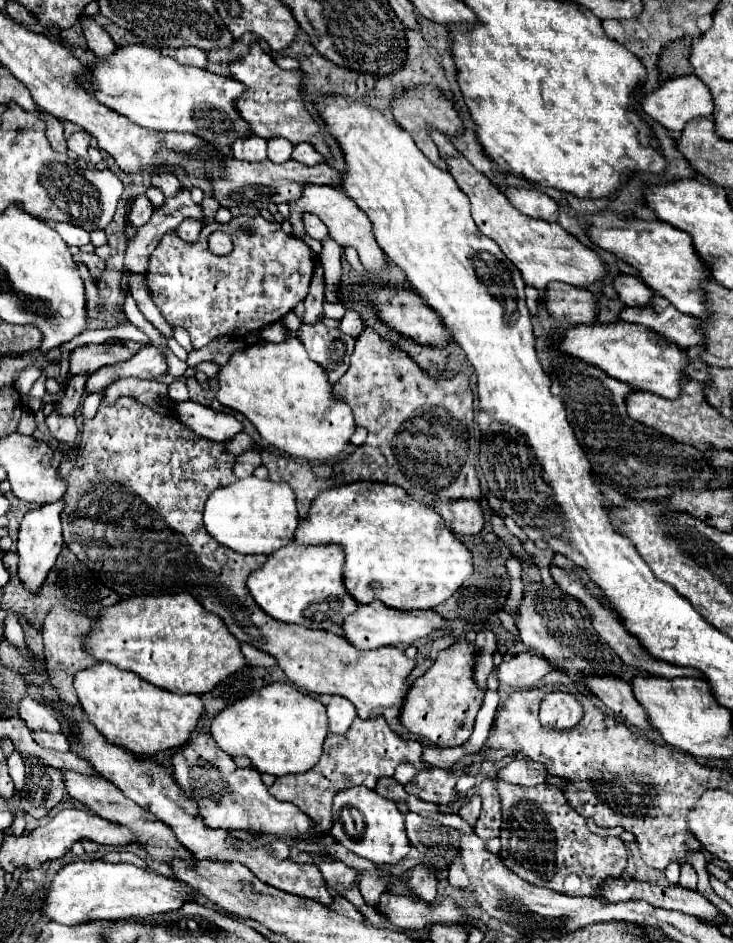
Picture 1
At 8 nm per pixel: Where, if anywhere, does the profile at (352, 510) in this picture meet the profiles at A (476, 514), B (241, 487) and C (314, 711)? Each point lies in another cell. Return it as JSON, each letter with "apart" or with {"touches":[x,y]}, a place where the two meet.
{"A":{"touches":[445,523]},"B":{"touches":[296,529]},"C":"apart"}

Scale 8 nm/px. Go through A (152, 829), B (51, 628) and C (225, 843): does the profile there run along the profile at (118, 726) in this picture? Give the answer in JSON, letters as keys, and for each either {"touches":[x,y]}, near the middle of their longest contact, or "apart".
{"A":"apart","B":{"touches":[73,684]},"C":{"touches":[101,732]}}

